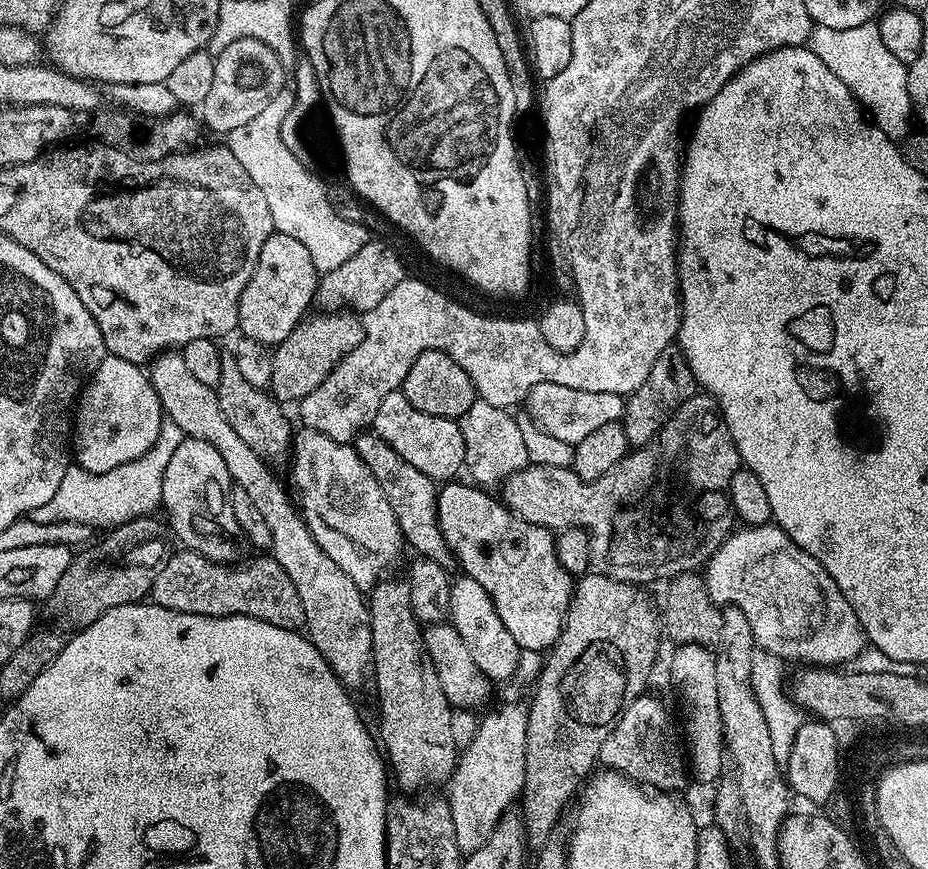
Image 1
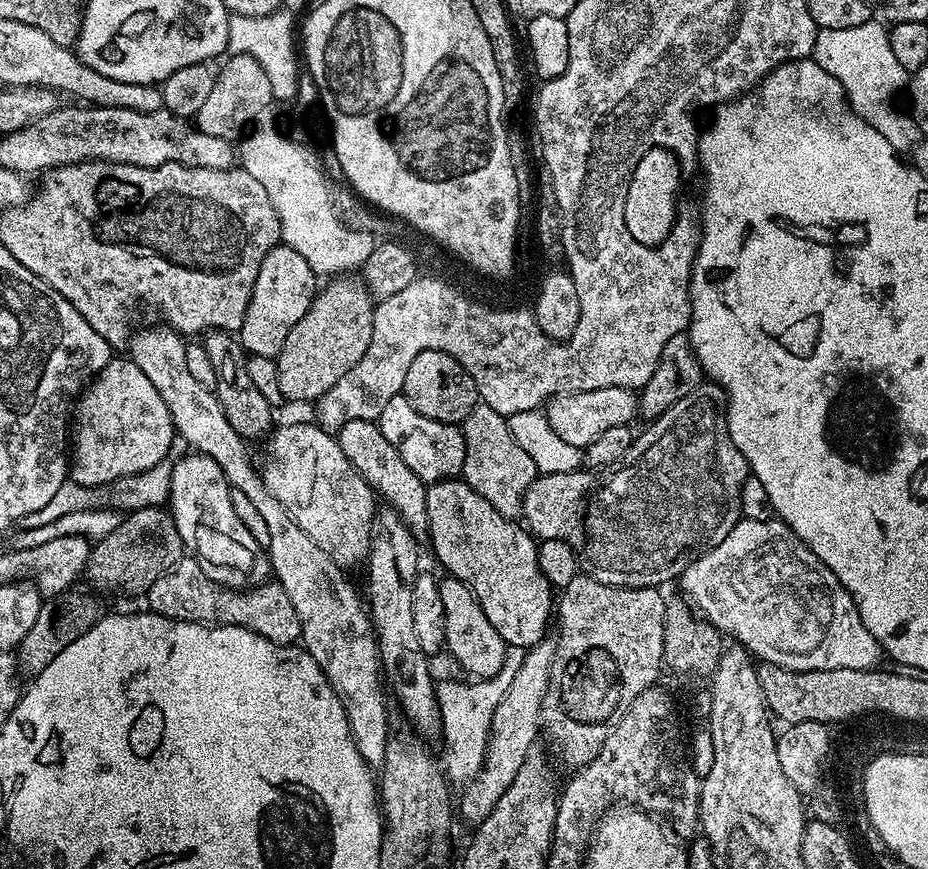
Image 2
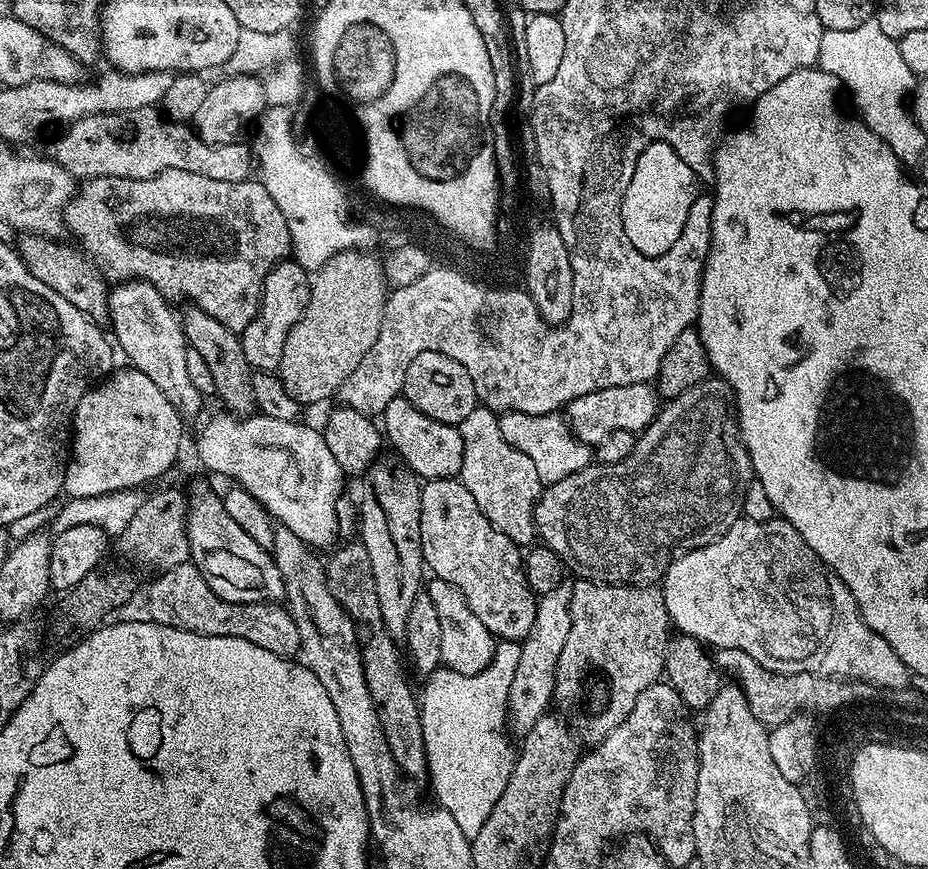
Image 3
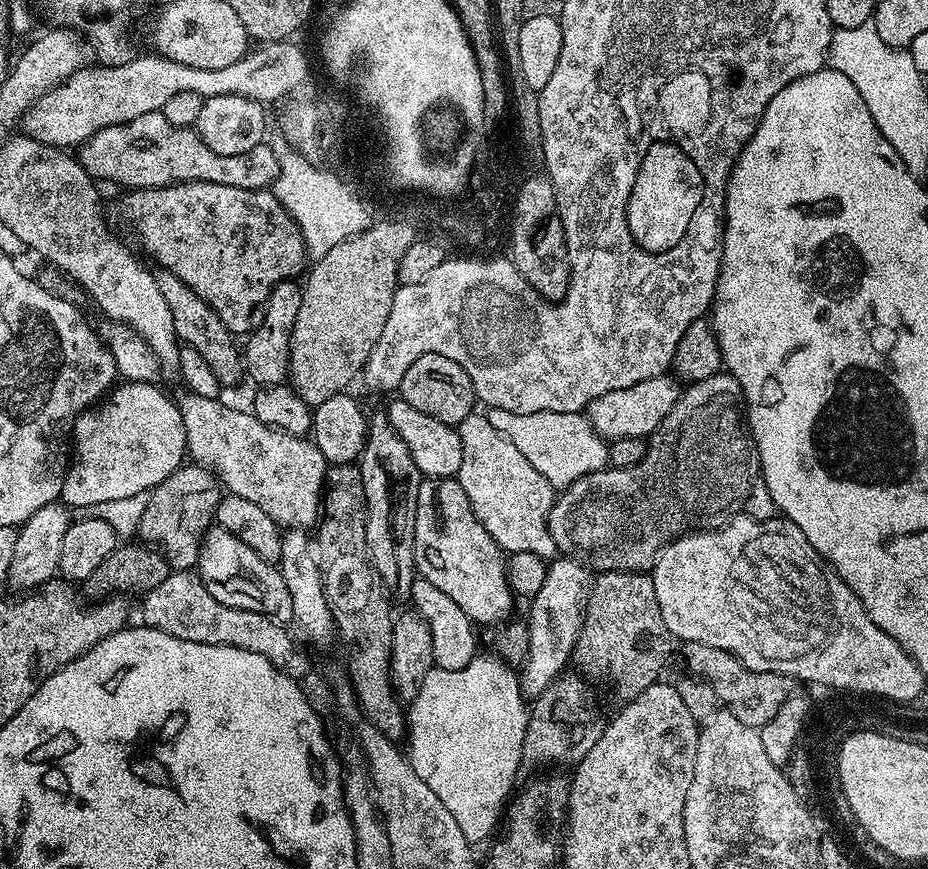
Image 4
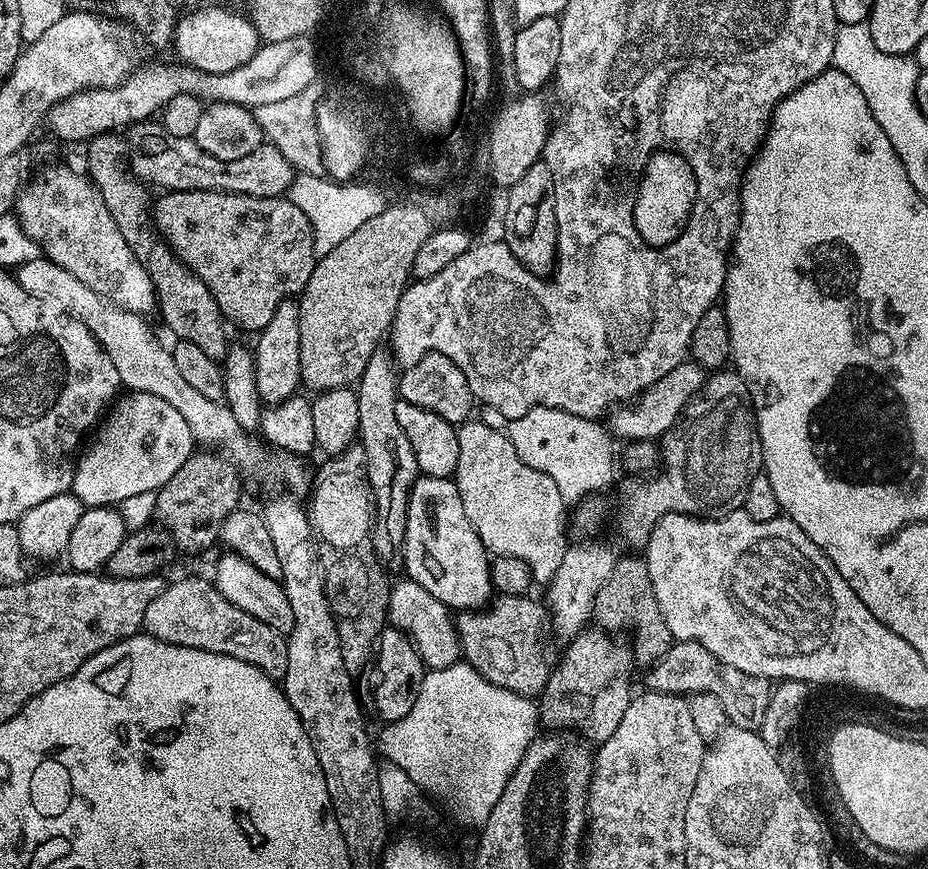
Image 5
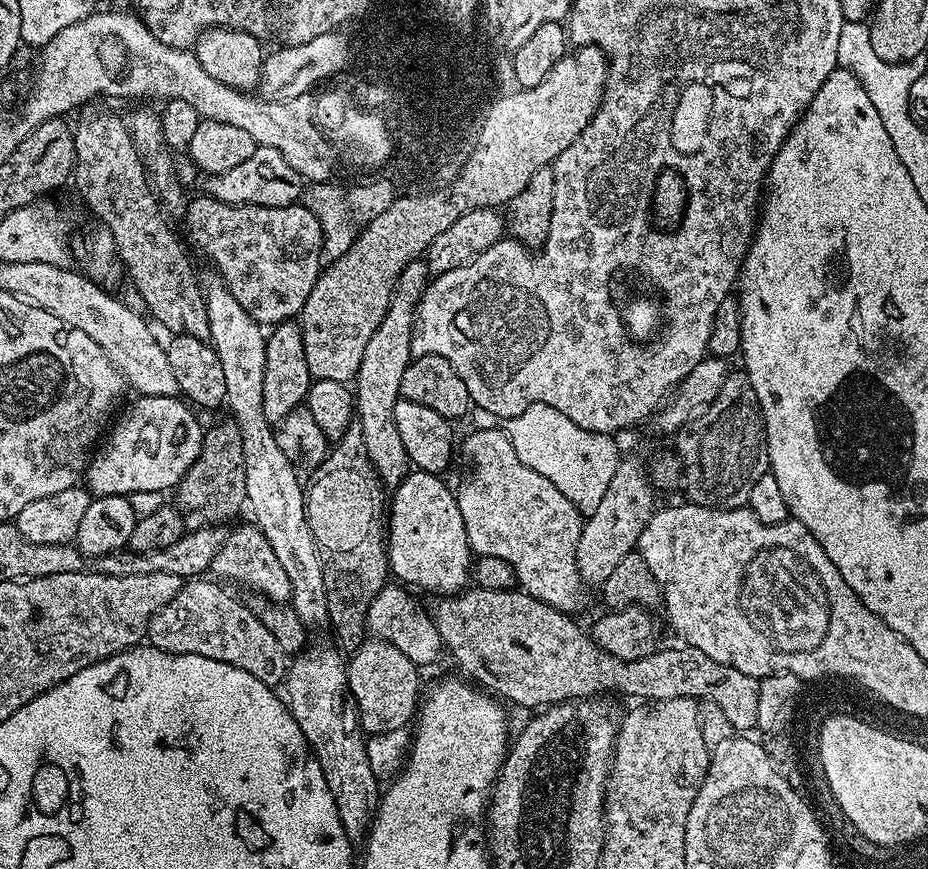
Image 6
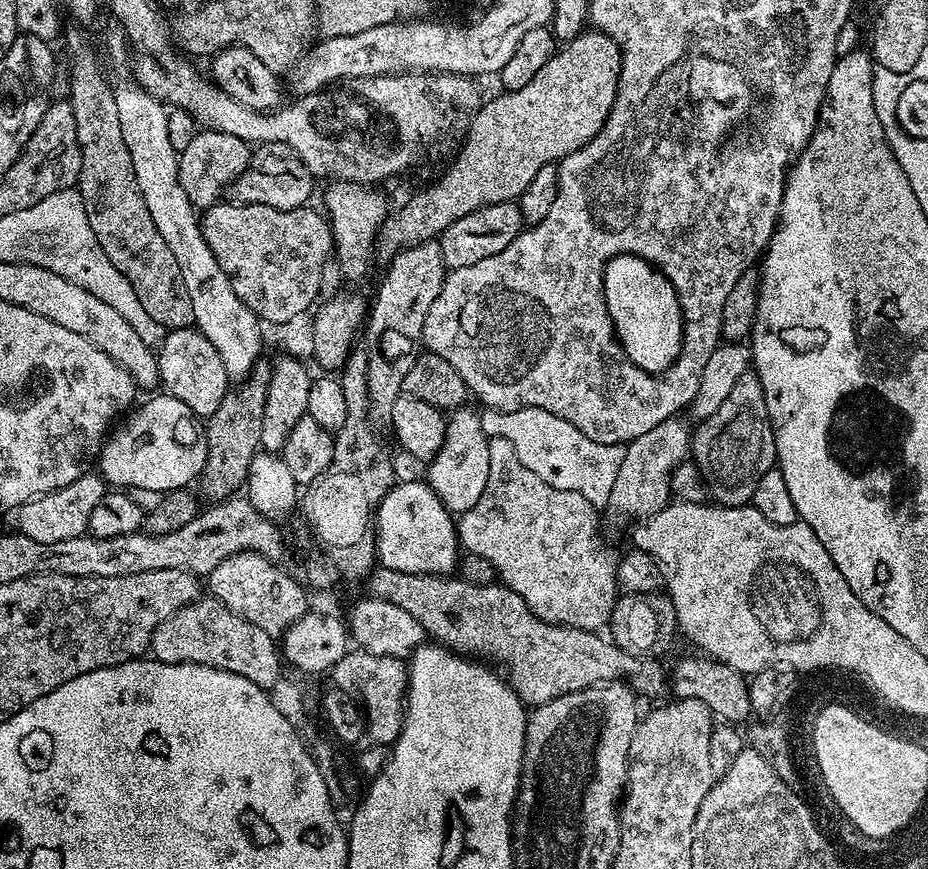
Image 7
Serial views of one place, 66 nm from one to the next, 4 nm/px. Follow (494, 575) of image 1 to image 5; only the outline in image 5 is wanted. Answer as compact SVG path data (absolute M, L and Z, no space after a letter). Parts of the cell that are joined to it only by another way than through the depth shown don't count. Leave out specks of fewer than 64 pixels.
M423 474L417 476L406 514L406 538L404 539L404 562L402 565L407 579L418 582L422 590L430 590L438 602L453 610L478 610L493 599L494 589L489 568L490 553L485 548L478 530L470 526L466 510L462 510L462 494L458 494L455 479L443 476L434 478Z

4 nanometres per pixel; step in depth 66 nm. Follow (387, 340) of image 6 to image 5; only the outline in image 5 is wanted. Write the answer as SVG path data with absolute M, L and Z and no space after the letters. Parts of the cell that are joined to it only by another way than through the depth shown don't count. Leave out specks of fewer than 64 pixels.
M378 350L366 362L366 370L355 385L358 398L358 443L364 447L366 454L366 474L370 482L372 497L376 503L376 517L372 519L372 540L377 558L385 569L399 569L404 562L404 539L406 538L406 514L412 487L417 476L421 475L418 458L414 458L414 449L406 438L402 426L398 426L398 418L394 414L394 406L398 399L398 365L388 350Z

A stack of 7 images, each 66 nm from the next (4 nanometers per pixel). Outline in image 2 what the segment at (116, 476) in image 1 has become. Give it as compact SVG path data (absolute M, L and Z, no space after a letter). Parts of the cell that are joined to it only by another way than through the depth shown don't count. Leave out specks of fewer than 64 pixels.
M176 438L169 448L167 459L158 462L152 469L145 472L118 478L107 487L87 488L86 485L65 482L58 490L58 494L54 494L54 498L50 498L50 502L46 502L46 506L42 506L42 510L34 510L34 514L23 516L18 521L19 527L25 529L34 526L46 526L46 522L55 522L58 518L62 518L62 514L71 514L74 510L86 510L87 508L102 508L105 507L105 504L107 507L123 510L125 513L167 505L172 494L173 462L179 460L181 456L185 455L185 452L184 441Z

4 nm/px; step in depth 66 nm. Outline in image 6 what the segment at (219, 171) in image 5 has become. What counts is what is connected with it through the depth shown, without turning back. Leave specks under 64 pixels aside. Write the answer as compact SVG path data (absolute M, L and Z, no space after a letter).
M259 146L241 162L225 172L213 172L205 175L203 191L218 202L227 204L257 204L258 206L290 206L297 203L305 195L306 181L304 177L278 154L276 148L261 148Z

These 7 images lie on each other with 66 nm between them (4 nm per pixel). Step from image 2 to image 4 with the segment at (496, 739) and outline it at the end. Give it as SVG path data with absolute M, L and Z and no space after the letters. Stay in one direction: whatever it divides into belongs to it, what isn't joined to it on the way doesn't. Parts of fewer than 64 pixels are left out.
M556 558L547 565L547 573L542 588L530 598L532 609L528 612L526 623L528 626L528 654L522 661L524 672L519 673L520 690L525 697L535 698L541 696L556 677L565 671L564 668L573 659L576 651L576 640L584 625L584 603L588 600L588 591L592 589L594 576L585 565L567 558Z

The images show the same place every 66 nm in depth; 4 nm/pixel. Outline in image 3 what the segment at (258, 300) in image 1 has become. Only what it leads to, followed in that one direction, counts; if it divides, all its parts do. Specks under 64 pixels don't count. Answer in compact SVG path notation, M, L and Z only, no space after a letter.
M295 259L281 260L280 263L273 266L270 274L266 274L264 292L260 295L260 313L256 315L254 322L250 322L250 326L246 326L244 332L239 333L242 351L246 354L246 362L250 362L253 370L257 372L276 372L279 369L282 362L282 350L286 347L286 334L290 334L294 322L298 322L298 318L302 318L302 310L306 310L306 302L310 298L311 289L310 274L301 264L296 263Z

